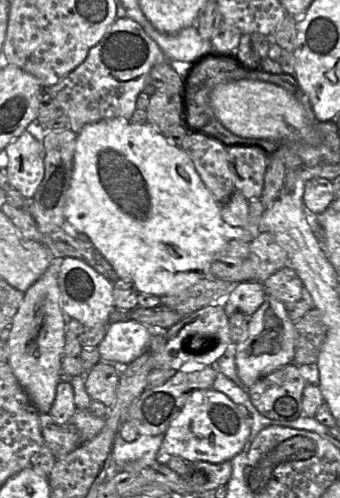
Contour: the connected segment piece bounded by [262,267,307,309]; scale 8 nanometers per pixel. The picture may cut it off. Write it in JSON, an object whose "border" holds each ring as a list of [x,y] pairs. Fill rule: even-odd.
{"border":[[[291,267],[275,272],[262,284],[266,296],[279,300],[287,309],[307,294],[301,279]]]}

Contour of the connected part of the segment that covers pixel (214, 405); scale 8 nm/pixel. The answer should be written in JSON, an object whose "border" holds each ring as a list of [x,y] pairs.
{"border":[[[214,389],[195,391],[187,400],[181,411],[170,422],[160,446],[158,461],[162,462],[166,456],[178,456],[187,462],[205,461],[218,464],[230,461],[240,453],[250,436],[250,415],[244,418],[238,407],[225,394]]]}

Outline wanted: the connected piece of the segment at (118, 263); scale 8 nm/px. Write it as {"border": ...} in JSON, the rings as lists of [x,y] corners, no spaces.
{"border":[[[113,118],[85,125],[77,134],[74,153],[73,174],[68,198],[65,204],[65,220],[77,233],[85,234],[96,249],[104,256],[117,272],[120,279],[130,282],[139,293],[158,297],[173,296],[189,289],[210,276],[210,266],[215,256],[223,250],[229,240],[225,236],[225,222],[219,204],[204,185],[188,155],[170,143],[165,135],[150,124],[134,124],[130,120]]]}

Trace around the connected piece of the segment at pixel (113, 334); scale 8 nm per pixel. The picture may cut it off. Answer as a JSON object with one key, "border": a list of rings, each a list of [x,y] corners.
{"border":[[[134,320],[108,323],[107,333],[97,347],[101,361],[127,365],[148,349],[153,335],[159,332]]]}

